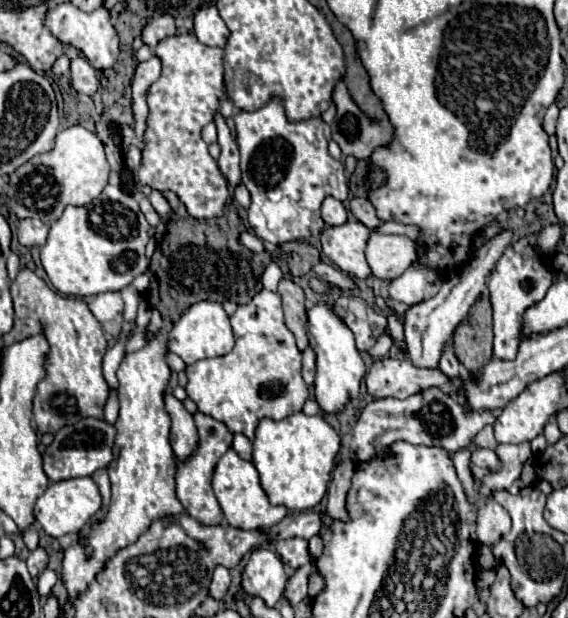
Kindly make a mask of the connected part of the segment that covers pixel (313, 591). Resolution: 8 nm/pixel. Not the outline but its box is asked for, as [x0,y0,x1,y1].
[308,574,324,598]

